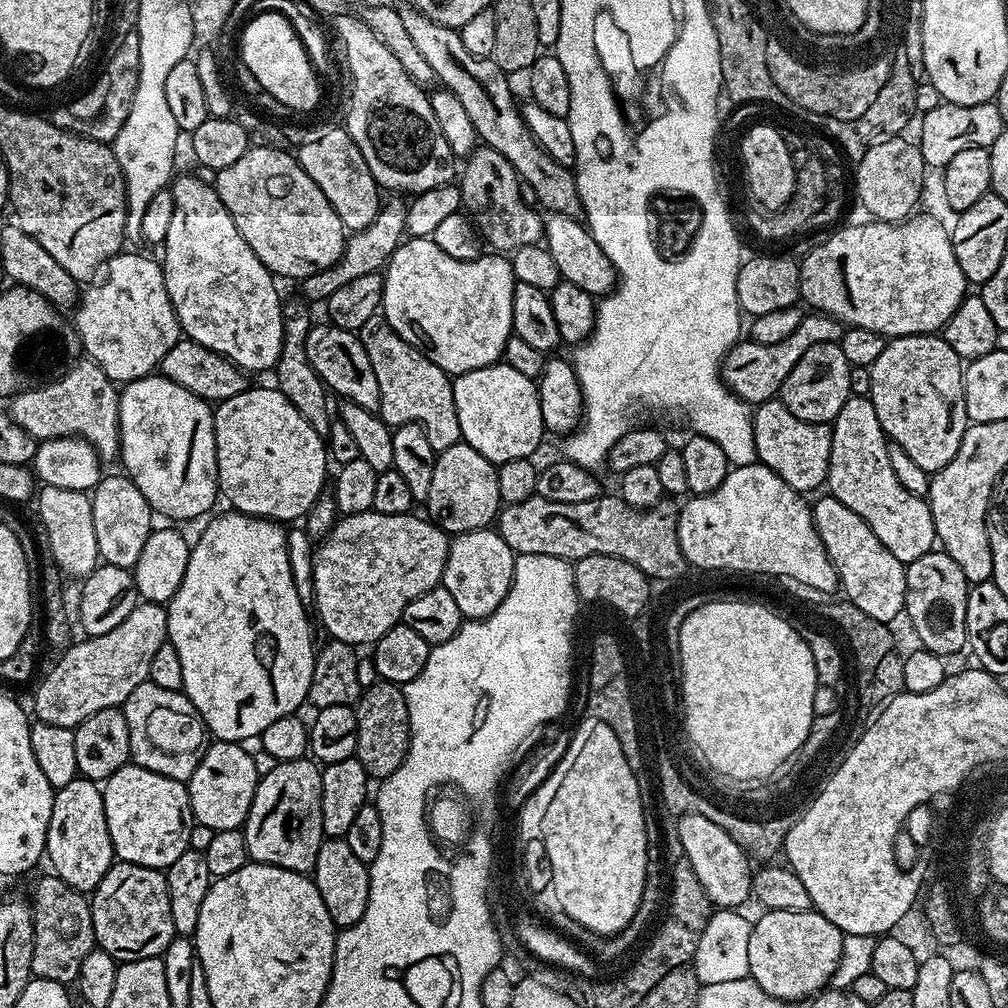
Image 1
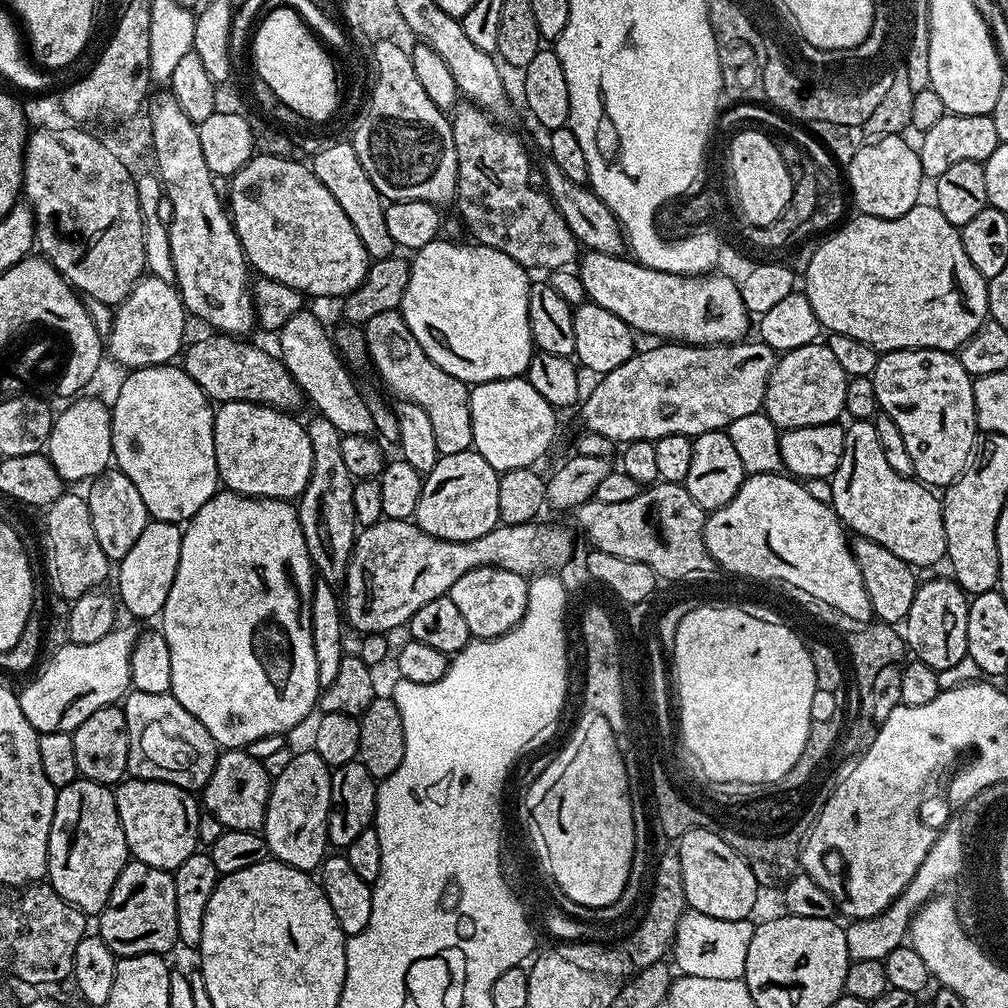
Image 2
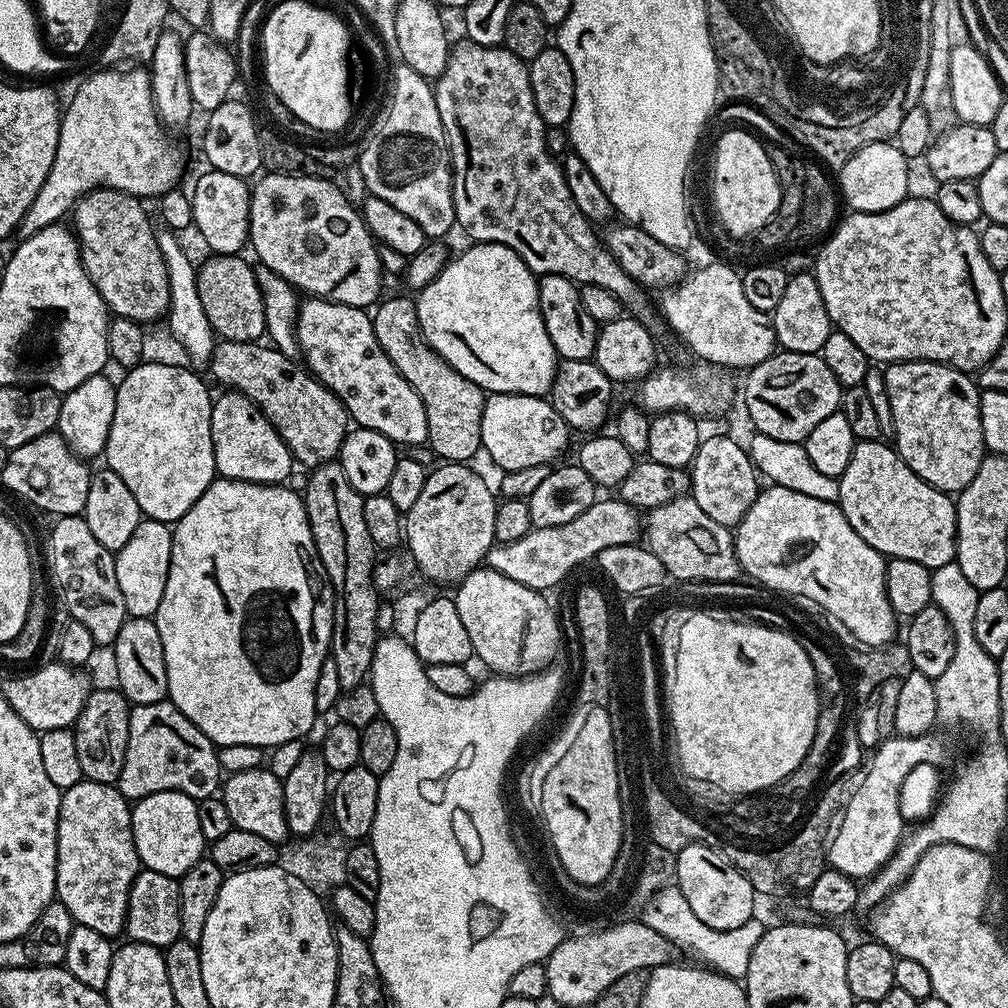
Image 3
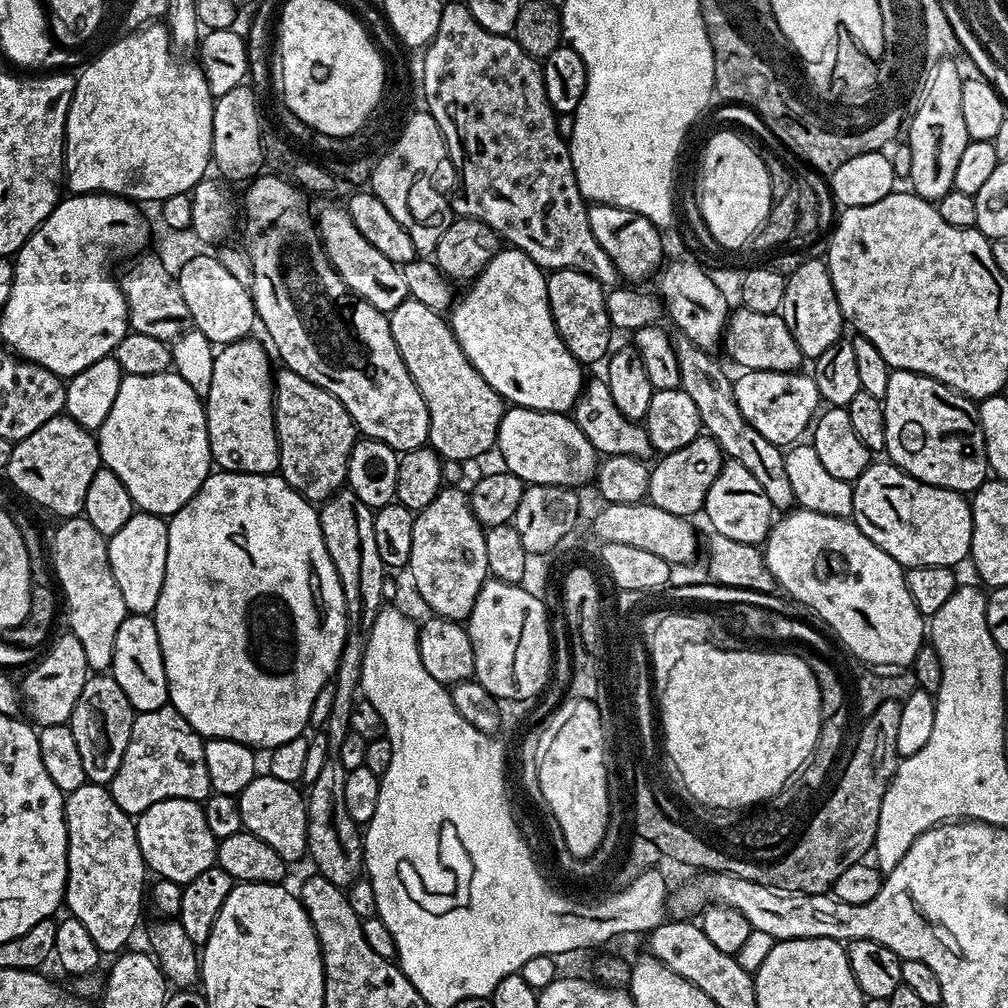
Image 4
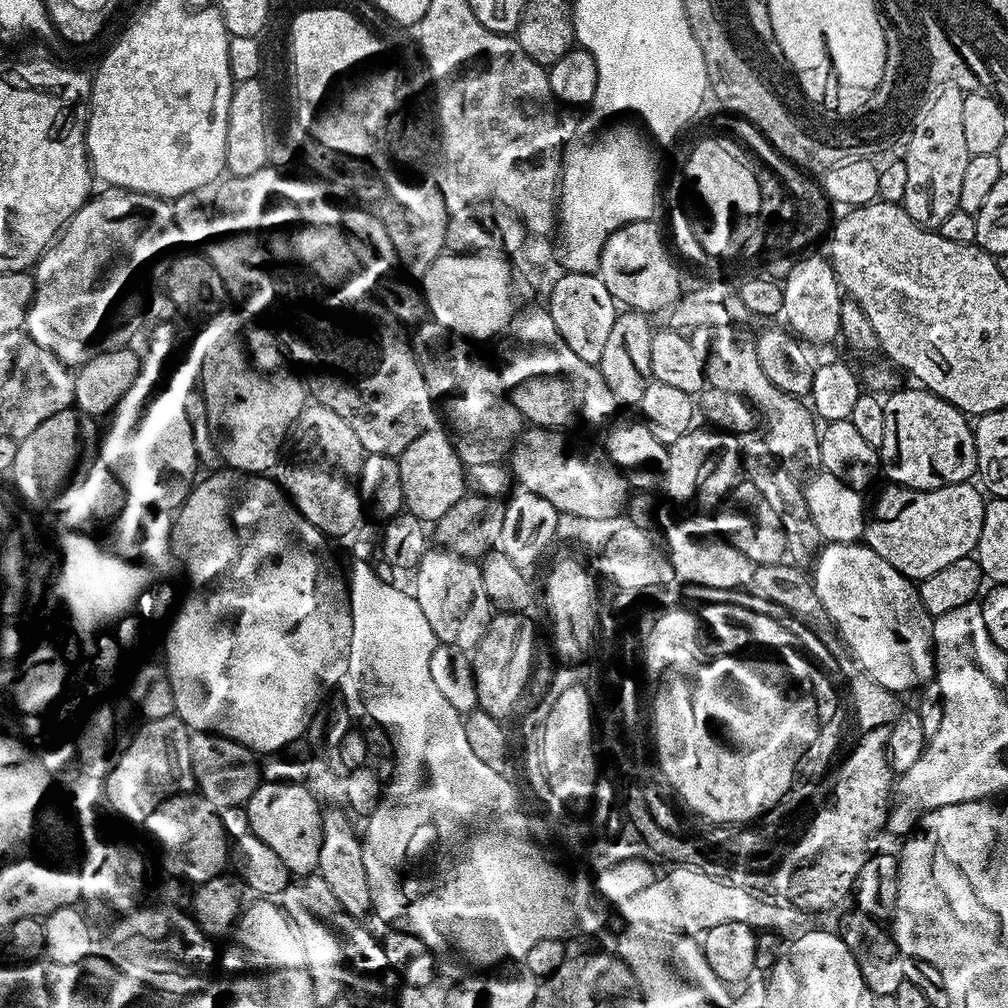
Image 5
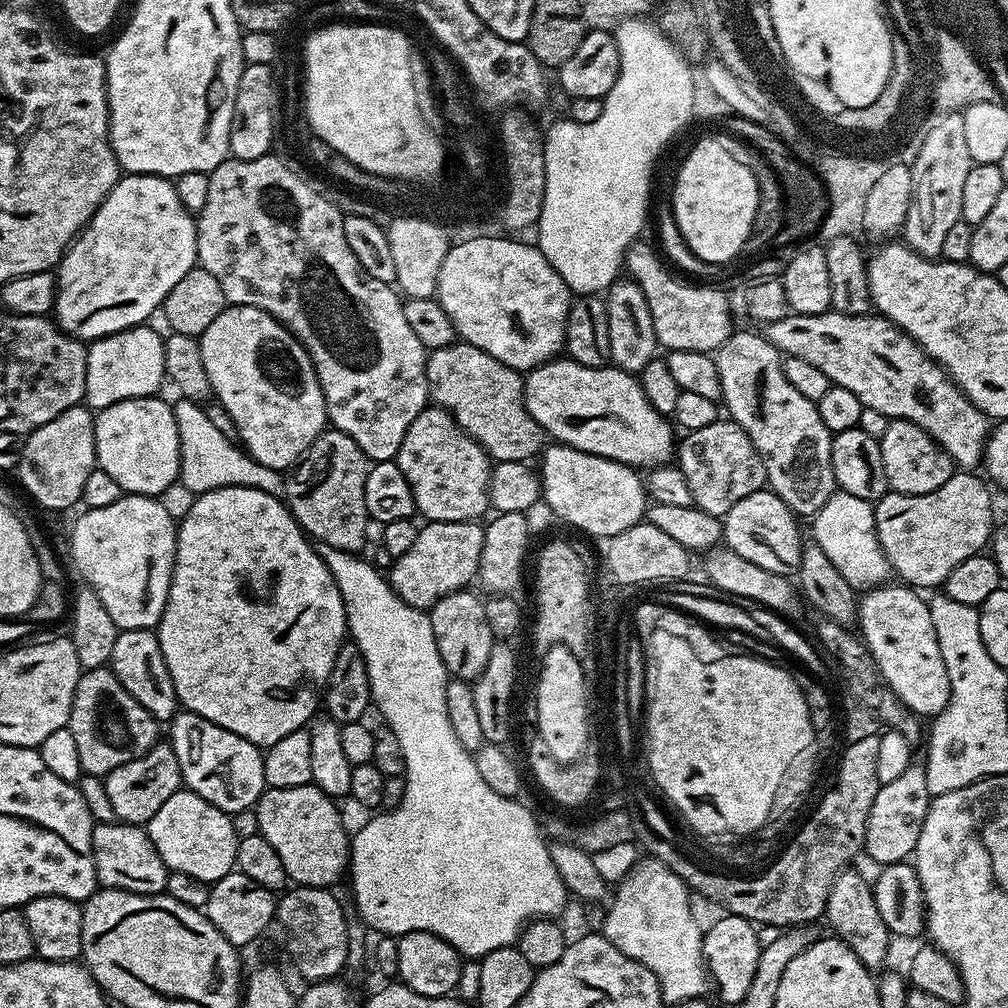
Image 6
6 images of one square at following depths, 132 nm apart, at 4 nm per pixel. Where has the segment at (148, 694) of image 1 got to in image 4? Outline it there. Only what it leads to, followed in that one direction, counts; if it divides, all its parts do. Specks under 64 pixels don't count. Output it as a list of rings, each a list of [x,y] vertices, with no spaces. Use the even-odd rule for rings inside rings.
[[[165,706],[158,710],[141,712],[132,721],[130,730],[130,742],[126,746],[126,754],[122,754],[122,766],[118,766],[118,774],[114,774],[110,791],[114,802],[122,806],[122,810],[133,818],[154,806],[154,802],[162,802],[170,798],[182,798],[204,802],[212,792],[210,774],[206,774],[206,754],[204,753],[205,737],[197,734],[178,714],[178,710],[171,706]]]

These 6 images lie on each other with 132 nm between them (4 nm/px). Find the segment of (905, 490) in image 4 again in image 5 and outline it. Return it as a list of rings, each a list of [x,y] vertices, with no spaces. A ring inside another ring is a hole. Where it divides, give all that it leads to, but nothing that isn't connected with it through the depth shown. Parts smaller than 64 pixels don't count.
[[[975,483],[951,484],[934,490],[917,492],[914,488],[887,486],[876,496],[872,509],[867,509],[866,519],[862,524],[862,540],[894,566],[903,576],[913,582],[930,578],[930,574],[938,574],[938,570],[950,566],[950,562],[958,562],[958,558],[966,558],[976,551],[976,543],[982,534],[982,514],[986,496]]]

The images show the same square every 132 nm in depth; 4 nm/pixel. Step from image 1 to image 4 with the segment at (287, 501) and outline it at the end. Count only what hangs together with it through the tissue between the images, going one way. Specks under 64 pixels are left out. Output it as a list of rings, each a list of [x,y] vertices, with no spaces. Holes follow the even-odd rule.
[[[245,338],[223,345],[214,358],[214,378],[210,378],[204,413],[215,467],[225,472],[272,474],[280,467],[280,447],[276,441],[274,367],[268,361],[269,349],[265,348],[256,338]]]

